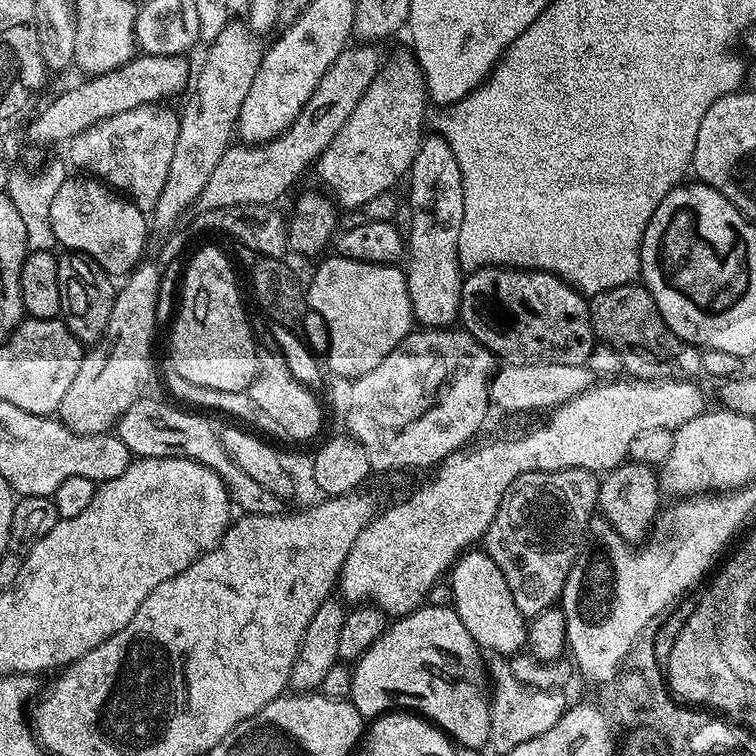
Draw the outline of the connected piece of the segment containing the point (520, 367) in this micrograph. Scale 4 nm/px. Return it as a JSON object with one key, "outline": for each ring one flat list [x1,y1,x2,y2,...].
{"outline":[[538,362,537,364,505,363,493,375,488,385,488,394,493,405,504,412,540,412,557,408,570,398,582,394,592,387,592,371,583,364,563,364,562,362]]}

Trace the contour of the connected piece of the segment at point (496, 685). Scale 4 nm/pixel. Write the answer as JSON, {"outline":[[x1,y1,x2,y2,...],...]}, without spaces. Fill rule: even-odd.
{"outline":[[504,658,493,659,490,664,490,734,488,744,494,751,506,754,530,738,538,738,562,718,566,710,563,691,534,688,519,680,512,672,511,663]]}

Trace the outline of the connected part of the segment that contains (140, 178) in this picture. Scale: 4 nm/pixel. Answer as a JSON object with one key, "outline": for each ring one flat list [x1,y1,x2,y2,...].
{"outline":[[145,106,126,110,122,114,114,114,109,120,91,124,82,134,67,141,68,156,66,160,74,169,81,168,81,173,95,178,108,185,109,188,126,194,138,210,151,213,158,202,158,194,162,194,162,186,166,186,166,174,170,174,170,162,174,158,174,142,178,142,179,115,174,111,167,112,164,106]]}

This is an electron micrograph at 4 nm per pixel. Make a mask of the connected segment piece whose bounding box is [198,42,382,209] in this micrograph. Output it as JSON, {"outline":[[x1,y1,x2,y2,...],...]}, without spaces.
{"outline":[[364,42,360,48,345,47,330,70,318,82,310,102,294,118,294,122,281,136,276,136,264,144,247,145,243,142,233,143,222,154,218,166,214,166,214,174,210,174,210,182,202,190,198,199,201,209,238,206,239,203,272,206,275,200,303,174,311,169,321,154,330,146,334,134,342,130,342,126,354,114,354,106,366,94,370,82,380,72,382,55,379,47]]}

